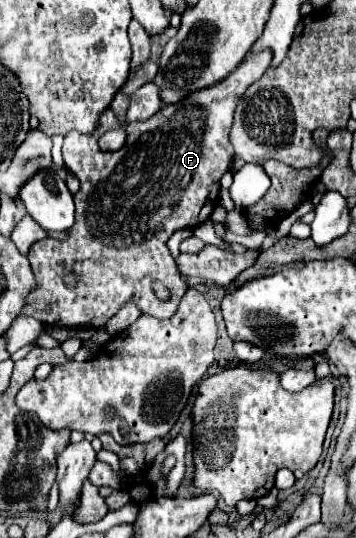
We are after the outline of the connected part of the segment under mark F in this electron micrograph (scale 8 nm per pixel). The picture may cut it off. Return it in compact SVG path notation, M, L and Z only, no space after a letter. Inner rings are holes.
M269 49L261 53L247 55L237 69L217 81L217 85L209 85L205 89L199 89L197 93L189 93L185 99L165 105L157 115L153 115L147 121L129 123L127 125L127 143L123 149L105 153L99 149L97 139L107 131L117 127L117 121L107 109L101 119L99 127L91 135L81 133L69 133L63 143L63 159L65 167L69 167L77 179L81 181L81 189L75 195L75 207L77 207L77 221L67 231L65 241L57 241L53 237L45 237L31 245L29 251L29 263L33 267L35 279L37 279L37 291L33 291L27 297L27 305L23 307L21 315L29 315L39 319L45 325L61 325L61 327L77 327L77 325L103 325L107 319L111 319L119 307L127 301L133 301L139 305L141 313L153 315L153 317L171 317L177 311L177 305L185 291L189 289L187 281L177 269L175 259L171 257L167 249L167 239L177 231L185 227L195 227L199 223L205 223L215 205L217 205L217 193L219 193L219 179L225 171L231 169L233 163L233 145L229 141L229 131L233 125L235 107L245 93L249 85L253 85L263 71L271 67L273 53ZM65 273L77 273L77 287L65 287ZM153 281L161 281L163 285L169 285L173 289L173 297L169 301L157 301L157 295L153 293Z

